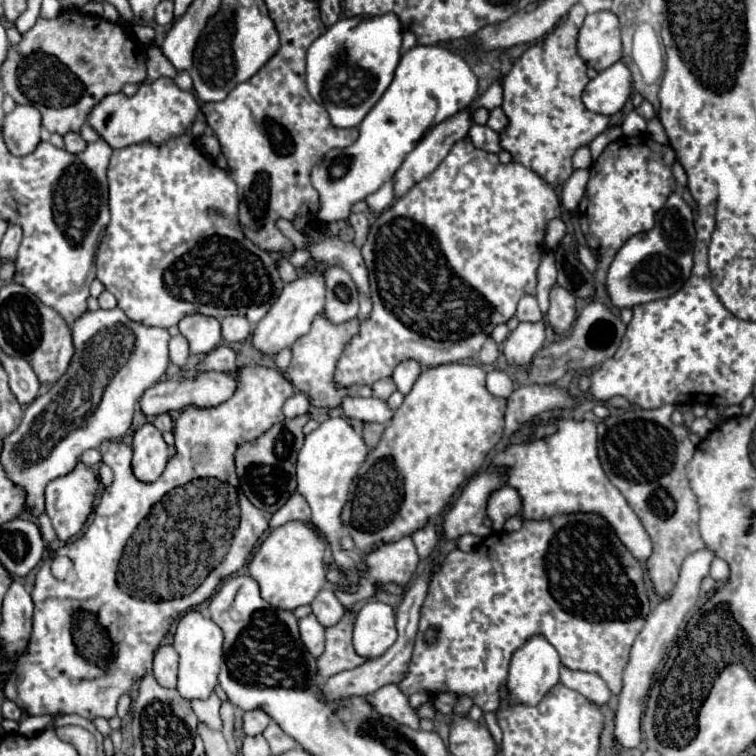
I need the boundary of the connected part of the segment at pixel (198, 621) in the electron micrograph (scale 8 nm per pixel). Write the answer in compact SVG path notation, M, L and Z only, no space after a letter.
M189 610L177 624L173 636L173 648L179 654L179 682L177 692L187 698L209 698L217 684L217 674L223 658L223 632L221 628L199 610Z

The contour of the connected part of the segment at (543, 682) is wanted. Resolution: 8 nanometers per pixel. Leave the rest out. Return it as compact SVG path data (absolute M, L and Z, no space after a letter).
M541 634L531 636L525 642L525 646L521 646L511 658L509 678L507 678L511 702L515 702L515 704L519 704L519 702L539 704L541 698L559 682L559 668L561 668L561 658L559 658L557 650L553 648L553 644Z

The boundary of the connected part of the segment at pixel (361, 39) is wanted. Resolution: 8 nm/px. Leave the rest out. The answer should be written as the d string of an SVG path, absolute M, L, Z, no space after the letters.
M387 12L383 16L341 18L311 44L311 48L307 50L307 90L311 98L327 110L331 122L337 128L359 126L365 114L377 104L377 100L383 96L383 92L395 78L395 70L401 60L401 44L403 44L403 28L397 14L393 12Z

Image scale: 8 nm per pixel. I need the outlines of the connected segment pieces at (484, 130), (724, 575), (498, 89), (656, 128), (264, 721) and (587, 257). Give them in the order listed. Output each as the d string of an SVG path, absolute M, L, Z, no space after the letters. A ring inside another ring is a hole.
M479 124L471 125L469 130L469 138L474 146L477 146L479 150L484 150L489 153L498 154L502 151L501 146L499 146L499 134L495 136L497 132L493 132L489 126L483 126ZM493 136L493 138L491 138Z
M715 558L711 564L711 578L715 578L717 584L725 584L729 580L729 564L725 564L721 558Z
M500 77L489 86L489 90L487 90L485 94L479 96L479 100L475 100L473 104L469 105L469 111L471 115L473 115L476 109L481 107L485 107L487 110L493 110L493 108L497 108L501 102L503 102L503 88Z
M654 117L653 119L651 119L647 122L646 131L650 131L647 133L656 142L668 145L668 143L669 143L669 140L667 140L668 137L667 137L666 133L663 132L665 130L657 117Z
M261 710L245 712L243 714L243 732L247 736L257 736L269 726L269 722L271 722L271 718L265 712L261 712Z
M580 246L578 249L578 258L580 262L591 273L595 273L597 270L597 259L595 254L586 246Z

